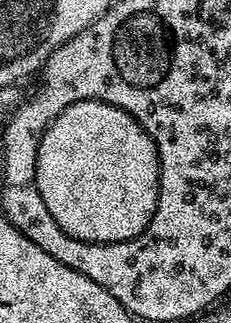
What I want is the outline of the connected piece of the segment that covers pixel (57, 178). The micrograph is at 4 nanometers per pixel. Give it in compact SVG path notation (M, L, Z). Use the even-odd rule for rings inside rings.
M97 99L74 101L74 105L62 109L62 113L58 113L58 117L54 117L54 121L48 126L46 133L42 133L42 141L38 145L38 161L34 172L34 182L38 185L38 193L42 197L42 201L46 201L46 209L50 209L50 217L54 217L54 221L58 221L58 225L62 225L62 229L67 235L87 243L121 243L143 233L150 225L156 212L160 196L160 158L156 142L152 140L150 133L146 133L144 126L130 113Z

